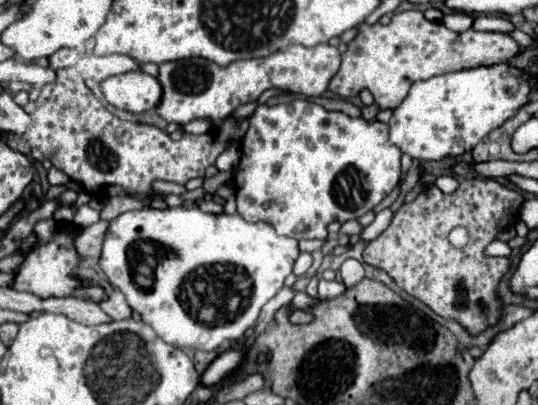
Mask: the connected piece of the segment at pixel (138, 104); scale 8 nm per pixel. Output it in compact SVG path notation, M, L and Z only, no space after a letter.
M142 71L108 77L100 83L100 87L110 105L130 113L146 113L156 109L162 99L160 81Z

